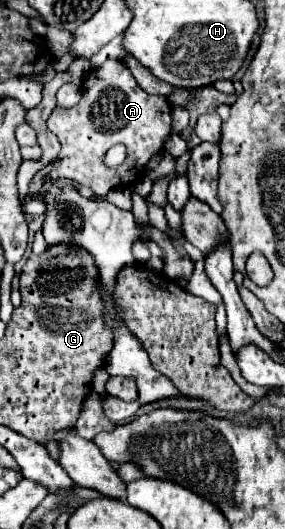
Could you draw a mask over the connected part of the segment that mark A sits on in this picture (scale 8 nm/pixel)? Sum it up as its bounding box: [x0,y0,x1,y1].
[47,60,171,198]

